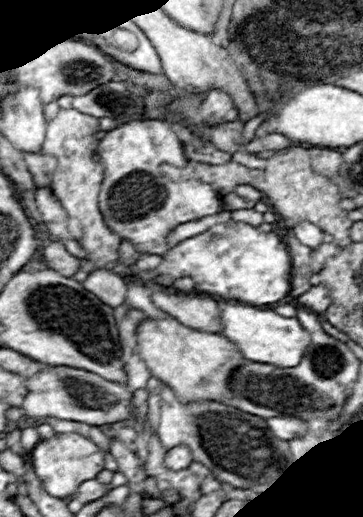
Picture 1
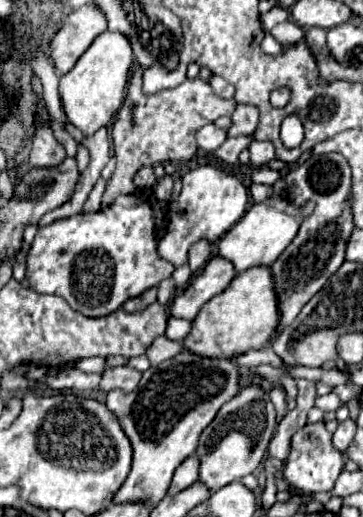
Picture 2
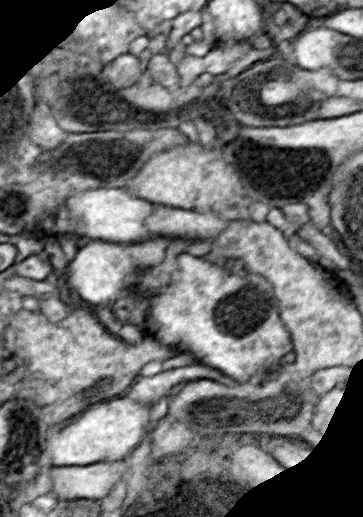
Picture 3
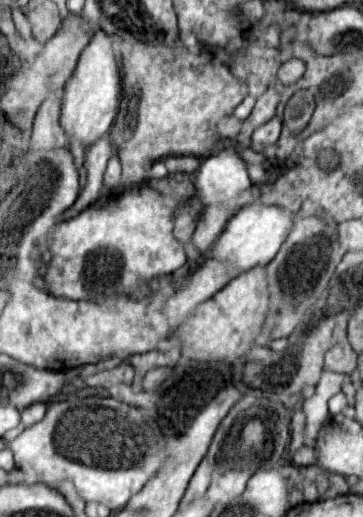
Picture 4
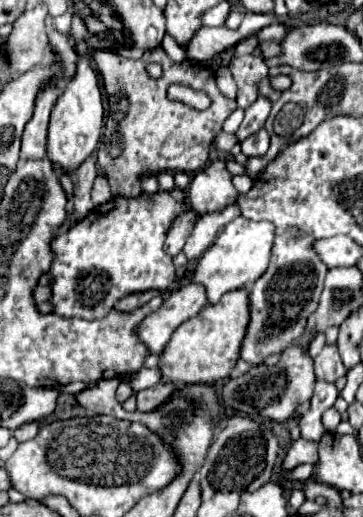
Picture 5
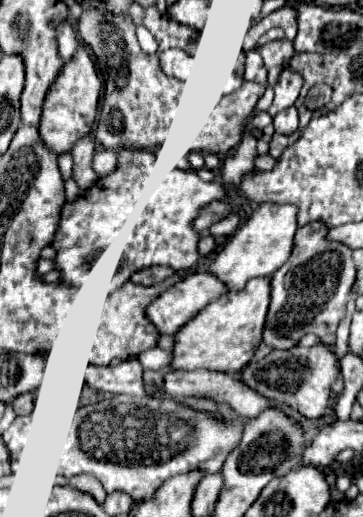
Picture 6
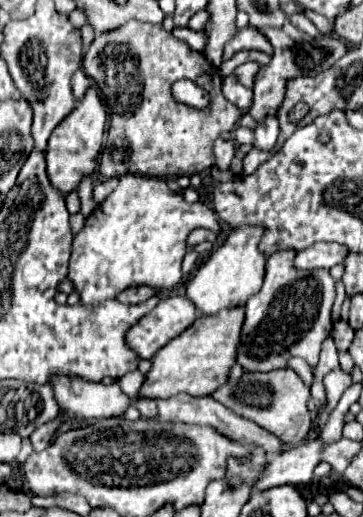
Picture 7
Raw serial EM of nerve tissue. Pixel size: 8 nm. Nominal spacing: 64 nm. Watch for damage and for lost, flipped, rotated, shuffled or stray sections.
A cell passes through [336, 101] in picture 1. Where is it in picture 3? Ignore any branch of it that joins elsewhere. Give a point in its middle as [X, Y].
[111, 429]

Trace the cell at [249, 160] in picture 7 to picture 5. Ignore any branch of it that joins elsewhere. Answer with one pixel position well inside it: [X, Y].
[331, 93]

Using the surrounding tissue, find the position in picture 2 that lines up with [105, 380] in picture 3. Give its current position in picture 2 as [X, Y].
[131, 127]

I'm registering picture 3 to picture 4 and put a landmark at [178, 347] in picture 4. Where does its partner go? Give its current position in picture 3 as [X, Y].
[253, 206]

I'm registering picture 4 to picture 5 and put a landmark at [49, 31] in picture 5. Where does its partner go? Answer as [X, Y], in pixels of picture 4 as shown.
[63, 13]

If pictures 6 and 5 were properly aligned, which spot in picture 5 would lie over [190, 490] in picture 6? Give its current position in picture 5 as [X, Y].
[166, 509]

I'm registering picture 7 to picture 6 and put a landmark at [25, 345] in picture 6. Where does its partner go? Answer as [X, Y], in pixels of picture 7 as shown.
[43, 379]

